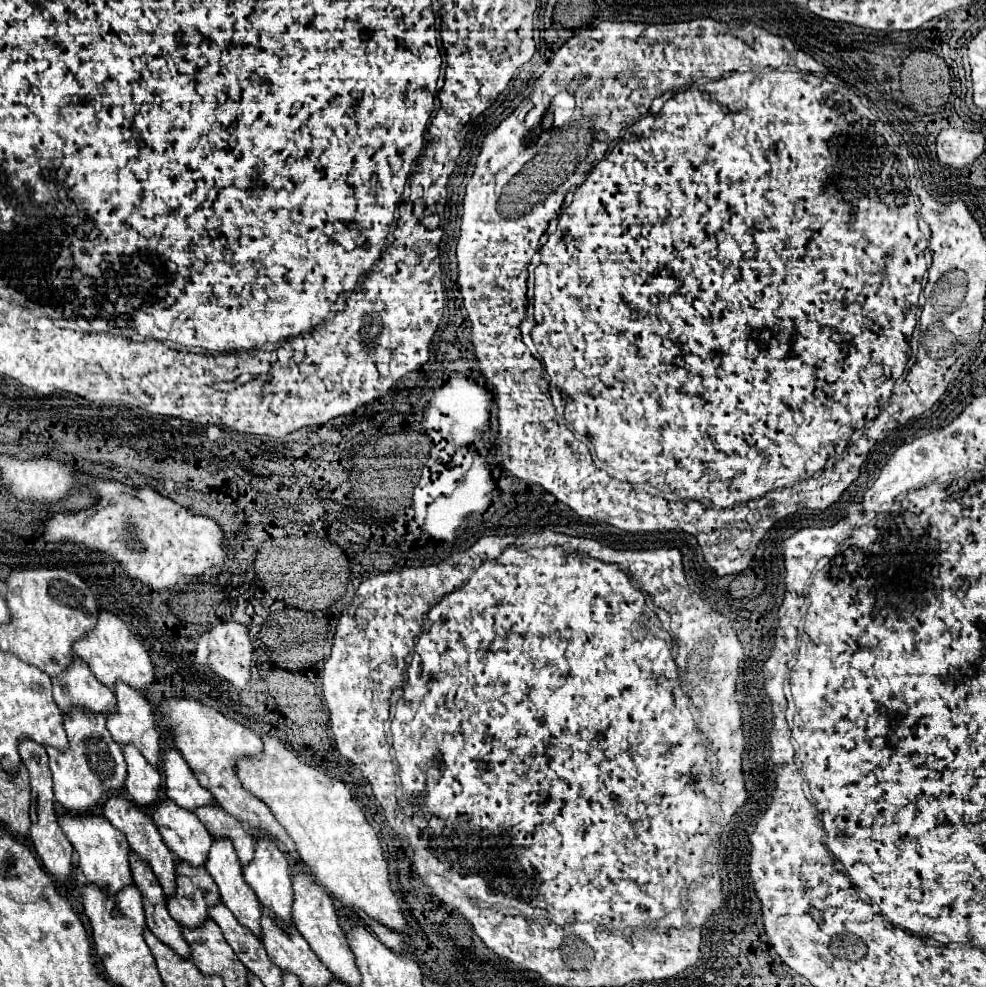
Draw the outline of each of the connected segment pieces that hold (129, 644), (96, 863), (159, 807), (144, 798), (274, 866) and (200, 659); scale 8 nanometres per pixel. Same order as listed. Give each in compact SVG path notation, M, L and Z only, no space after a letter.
M107 609L99 611L95 629L87 637L81 637L81 641L75 643L75 655L85 659L89 663L91 671L95 673L95 677L103 685L107 685L111 691L115 689L117 681L123 681L137 691L145 691L155 679L153 663L151 663L145 647L135 639L135 635L129 631L129 627L113 611L107 611Z
M65 813L65 815L59 815L59 827L65 831L69 841L73 843L73 849L79 853L79 869L83 871L89 883L95 883L109 893L117 893L123 887L131 885L133 877L131 877L129 861L127 861L127 855L129 855L127 839L105 817L101 815L73 817Z
M165 797L153 809L153 823L177 859L189 861L195 867L205 865L213 837L195 813L181 809Z
M127 745L121 749L125 753L125 761L129 765L129 777L125 779L125 791L131 801L137 805L151 805L159 797L161 789L161 775L157 769L153 769L145 757L141 757L141 751L133 745Z
M265 837L257 839L255 845L255 857L253 861L243 869L243 877L247 881L247 885L255 891L259 903L267 909L271 909L277 919L285 921L285 923L293 923L291 921L291 905L293 905L293 889L291 889L291 873L289 873L289 863L285 853L271 841Z
M219 623L211 631L203 633L197 643L197 663L207 671L213 671L217 677L233 683L235 687L243 689L251 681L251 659L253 647L249 639L249 629L241 623Z

